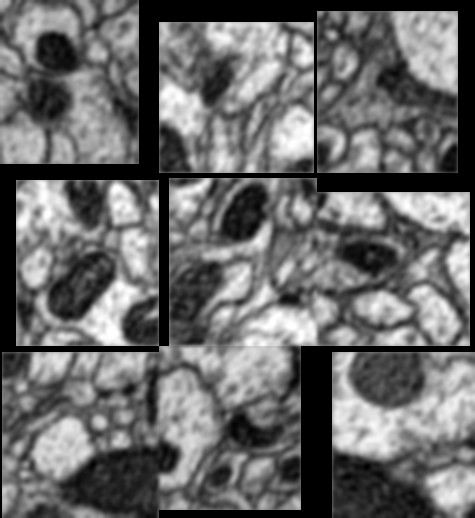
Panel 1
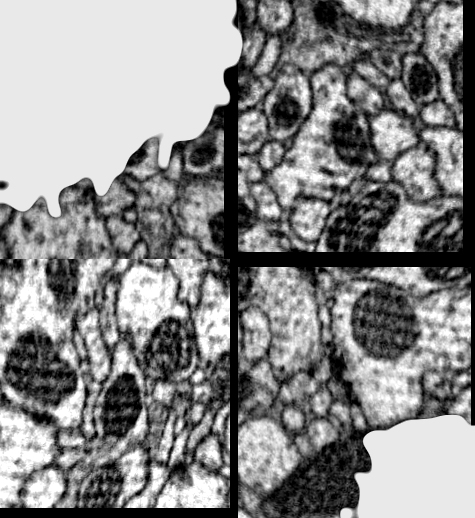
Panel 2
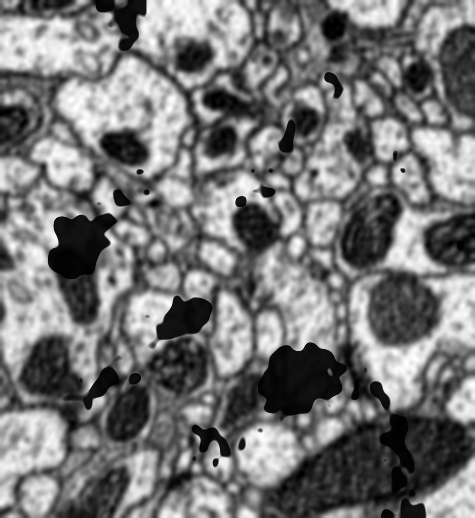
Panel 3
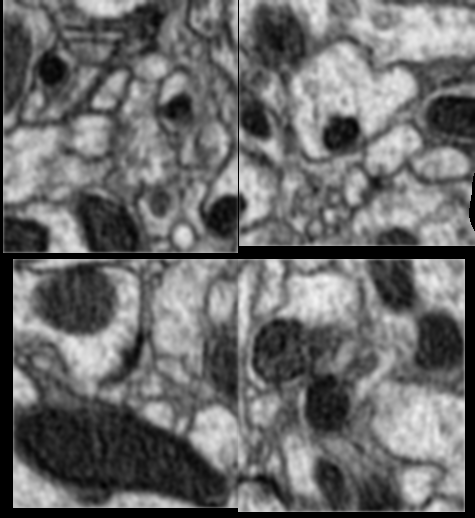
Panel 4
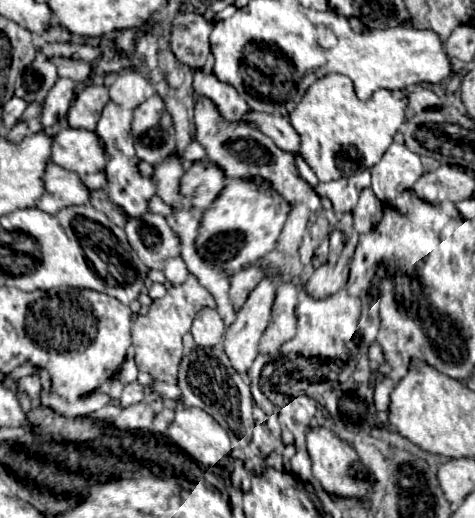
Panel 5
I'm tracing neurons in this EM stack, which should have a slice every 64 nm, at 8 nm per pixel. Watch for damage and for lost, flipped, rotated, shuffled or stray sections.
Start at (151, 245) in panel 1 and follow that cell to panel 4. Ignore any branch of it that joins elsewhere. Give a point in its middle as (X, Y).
(71, 174)

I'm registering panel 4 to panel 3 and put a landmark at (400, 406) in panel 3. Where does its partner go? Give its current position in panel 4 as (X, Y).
(82, 393)

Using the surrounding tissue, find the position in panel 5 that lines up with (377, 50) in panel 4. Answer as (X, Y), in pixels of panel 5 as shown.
(358, 79)

